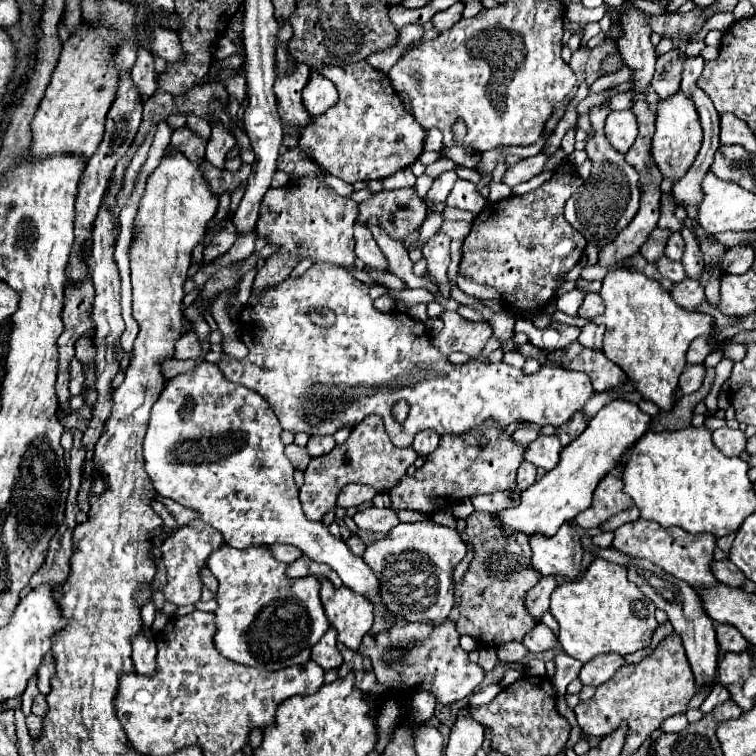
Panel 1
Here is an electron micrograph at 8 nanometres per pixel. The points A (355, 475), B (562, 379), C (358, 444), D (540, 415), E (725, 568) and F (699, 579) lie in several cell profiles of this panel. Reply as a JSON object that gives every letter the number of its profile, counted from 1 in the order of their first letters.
{"A":1,"B":2,"C":1,"D":2,"E":3,"F":4}

